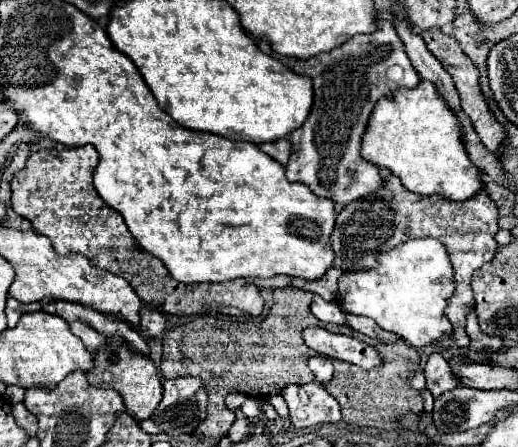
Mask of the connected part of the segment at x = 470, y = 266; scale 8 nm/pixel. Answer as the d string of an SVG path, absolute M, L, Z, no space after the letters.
M391 177L383 183L383 187L373 193L371 197L365 197L361 201L353 201L353 205L347 205L341 209L341 213L337 215L337 221L335 221L335 229L331 233L331 247L333 247L333 253L335 253L335 261L333 261L333 267L341 269L343 273L349 273L349 271L359 271L359 269L373 269L377 267L377 257L393 247L397 247L399 243L405 243L413 237L435 237L443 243L443 247L447 249L449 253L449 259L451 259L451 265L453 265L453 279L455 279L455 293L449 297L449 305L445 309L451 325L453 325L453 333L451 335L445 335L439 339L439 347L443 351L447 349L465 349L469 347L469 337L465 333L465 319L467 315L475 309L475 293L471 289L471 275L477 267L481 267L483 263L489 263L493 261L495 253L497 253L497 241L495 241L495 233L499 231L499 209L495 205L495 201L487 195L487 193L479 193L477 197L471 197L469 201L445 201L443 197L437 197L437 195L419 195L419 193L413 193L409 189L405 189L401 185L401 181L397 177Z

